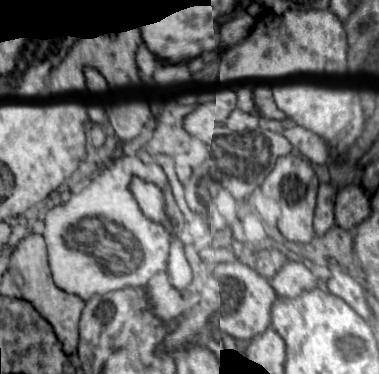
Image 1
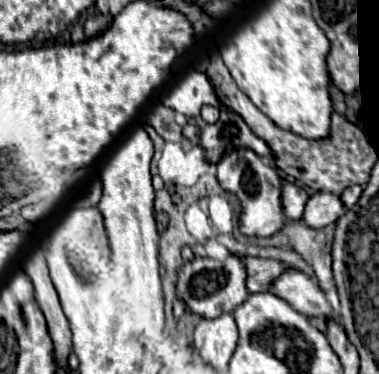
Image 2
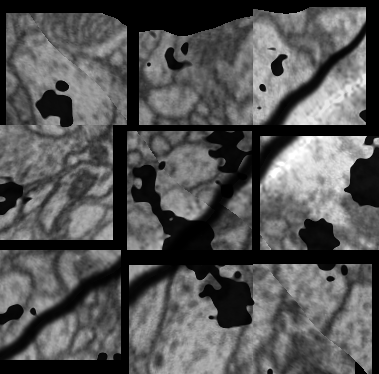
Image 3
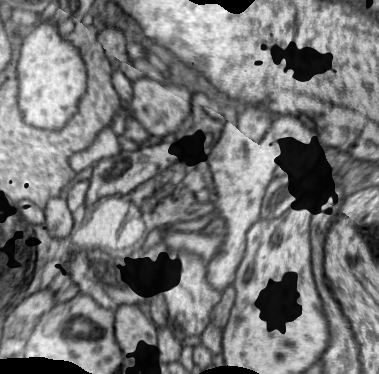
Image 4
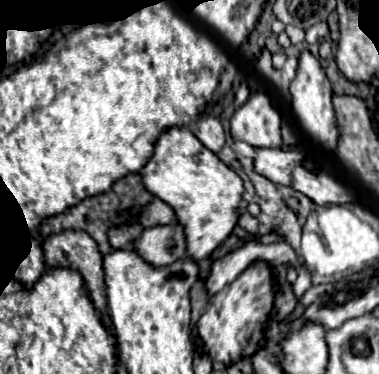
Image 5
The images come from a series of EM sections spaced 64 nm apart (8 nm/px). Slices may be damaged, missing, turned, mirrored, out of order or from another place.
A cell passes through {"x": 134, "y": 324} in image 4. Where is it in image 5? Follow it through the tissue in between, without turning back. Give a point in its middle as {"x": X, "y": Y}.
{"x": 305, "y": 352}

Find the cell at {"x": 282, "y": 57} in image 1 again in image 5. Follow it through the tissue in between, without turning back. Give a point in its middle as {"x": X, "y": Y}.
{"x": 312, "y": 105}

